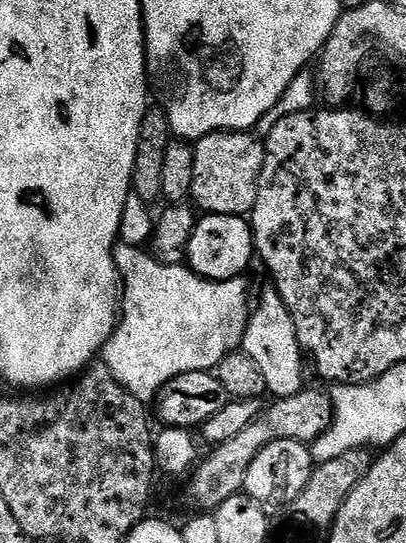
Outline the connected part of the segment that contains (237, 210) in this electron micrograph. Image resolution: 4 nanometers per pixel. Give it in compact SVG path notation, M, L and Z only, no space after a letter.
M215 131L198 140L194 149L195 168L190 198L200 208L203 206L204 212L213 215L246 216L257 201L259 174L265 154L264 144L254 134L245 131Z

